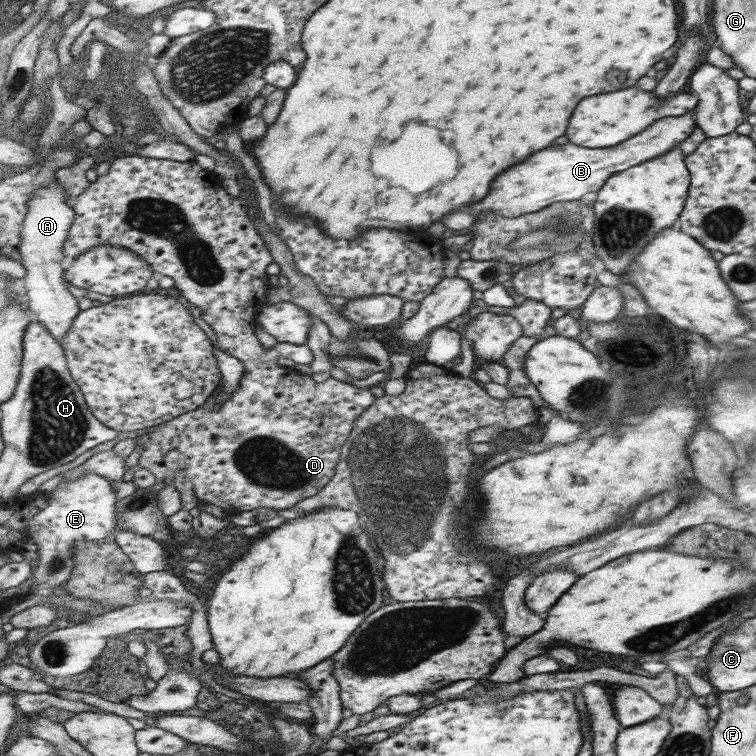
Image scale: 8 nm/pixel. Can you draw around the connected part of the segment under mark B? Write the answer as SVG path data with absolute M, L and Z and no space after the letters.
M689 113L663 118L655 122L651 130L645 130L643 134L623 142L623 146L611 146L607 150L591 150L575 144L551 146L547 150L541 150L527 162L513 166L513 170L501 174L501 178L495 180L495 190L491 190L491 194L483 202L477 202L471 208L475 210L477 216L493 210L505 217L521 217L539 212L558 202L579 201L585 194L601 190L615 172L629 170L631 166L639 166L675 149L675 146L679 146L695 132L695 126L698 126L695 116Z

